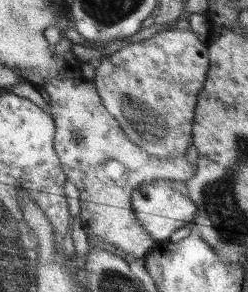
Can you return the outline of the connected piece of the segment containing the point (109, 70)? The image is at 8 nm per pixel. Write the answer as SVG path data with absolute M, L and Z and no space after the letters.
M170 28L155 33L147 40L123 46L101 59L92 81L104 107L119 123L131 142L154 156L186 156L191 146L192 122L198 94L206 81L210 67L208 45L201 42L189 29Z

